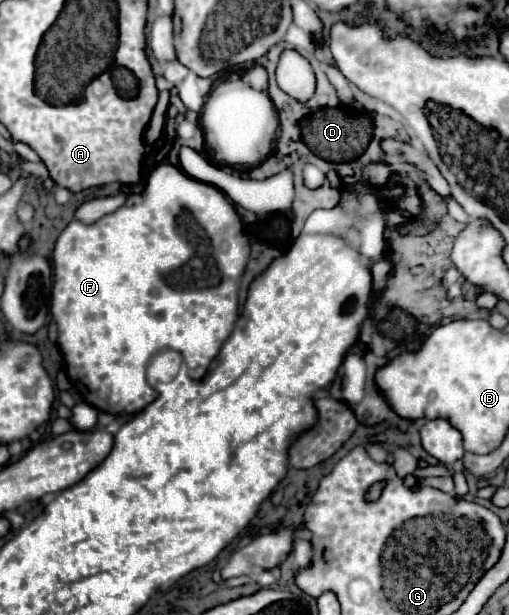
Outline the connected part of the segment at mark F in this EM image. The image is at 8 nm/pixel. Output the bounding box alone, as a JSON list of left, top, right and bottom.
[52,165,250,415]

